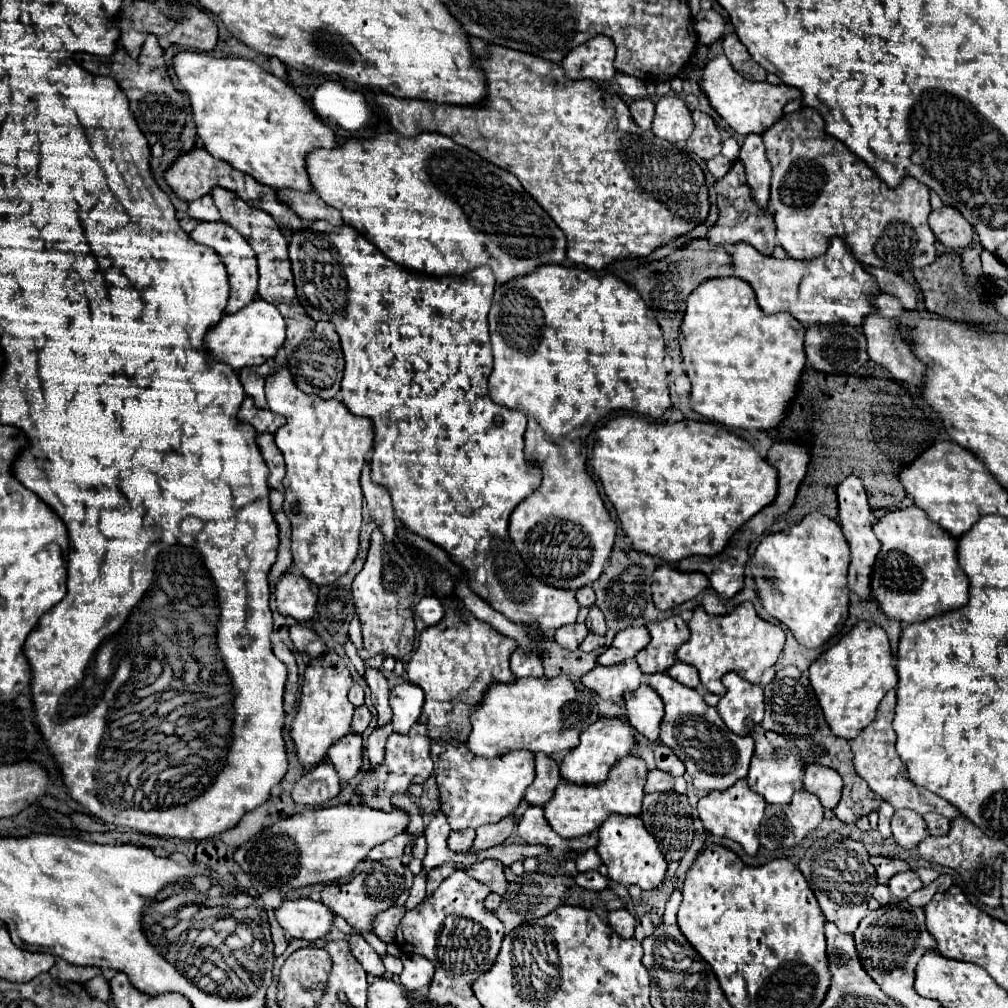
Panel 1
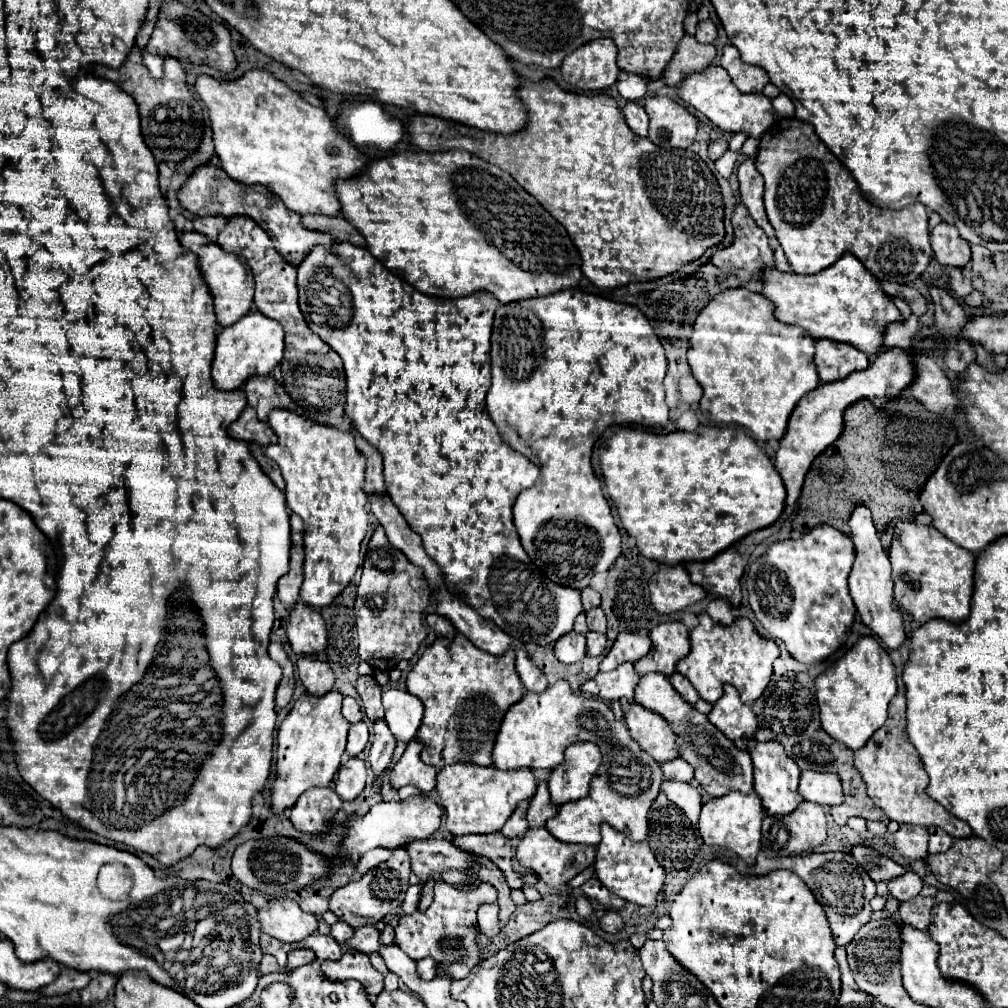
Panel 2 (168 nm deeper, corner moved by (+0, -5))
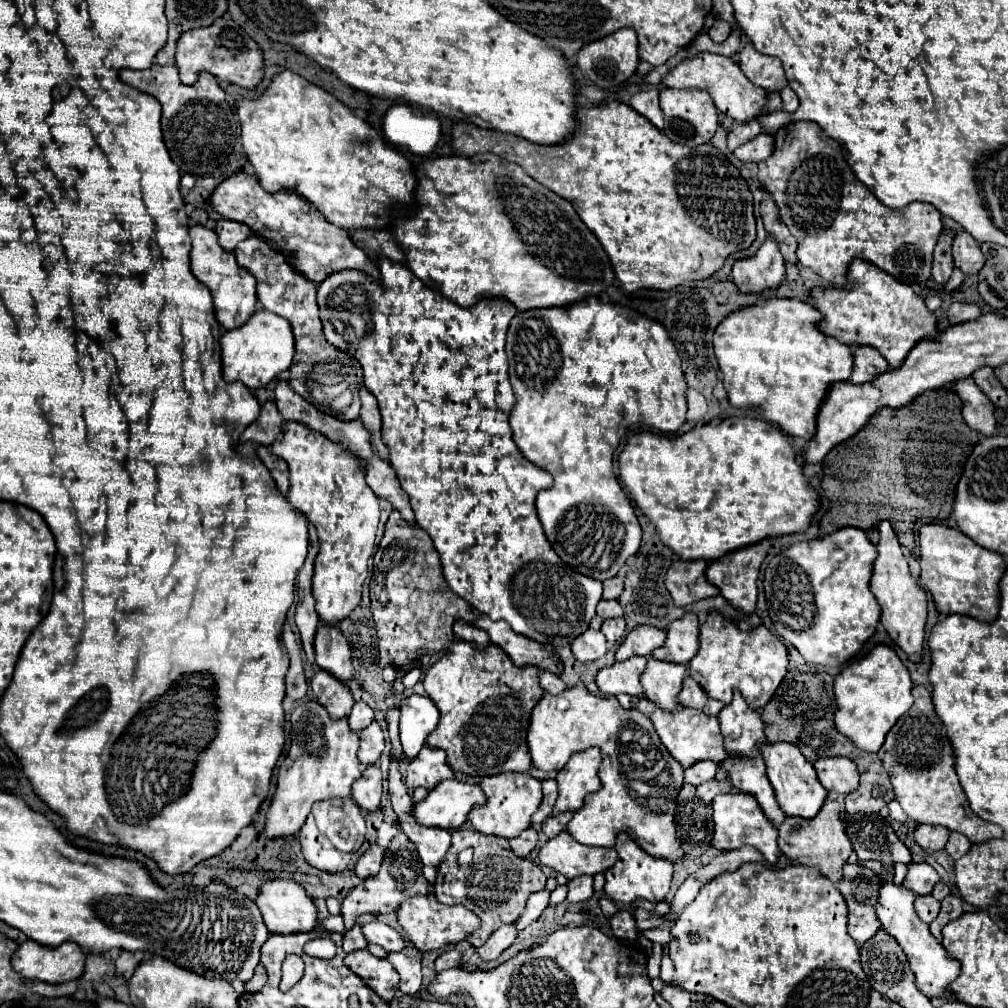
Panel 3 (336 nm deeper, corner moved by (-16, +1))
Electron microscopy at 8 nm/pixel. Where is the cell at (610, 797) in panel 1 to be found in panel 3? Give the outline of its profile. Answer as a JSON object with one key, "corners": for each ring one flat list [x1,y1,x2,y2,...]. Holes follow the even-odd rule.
{"corners":[[578,682,576,686,566,688,558,696,552,696,548,692,542,696,542,700,532,710,526,742,528,742,528,752,532,756,532,766,538,770,546,770,546,772,562,770,574,752,580,752,580,750,590,748,590,746,598,746,604,754,604,762,600,766,602,790,588,794,584,800,584,806,580,810,576,810,574,818,568,822,568,832,572,834,574,840,578,840,580,844,588,844,588,846,612,848,616,842,616,834,628,832,634,840,646,842,640,846,648,854,660,856,666,860,682,860,684,852,680,850,680,842,676,840,676,828,674,828,676,796,684,784,682,766,662,746,662,742,660,742,652,722,648,720,648,716,640,714,640,710,622,708,616,698,594,696,592,692,586,690,586,686,582,682],[626,732,630,732,632,736,626,738,624,736]]}

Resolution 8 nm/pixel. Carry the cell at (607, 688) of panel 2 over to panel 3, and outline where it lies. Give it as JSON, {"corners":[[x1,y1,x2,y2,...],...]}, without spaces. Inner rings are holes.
{"corners":[[632,656,626,662,614,662,608,668,602,668,596,676,596,684,602,694,618,696,622,692,630,696,642,696,642,684,640,676,646,670,646,658,644,656]]}

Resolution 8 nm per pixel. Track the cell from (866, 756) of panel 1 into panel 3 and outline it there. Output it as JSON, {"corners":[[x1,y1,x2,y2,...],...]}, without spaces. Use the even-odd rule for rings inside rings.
{"corners":[[914,686,912,694,912,708,898,718,898,722,886,736,882,748,878,750,878,758,888,770,890,782,894,786,896,800,900,802,908,818,912,818,918,824,938,824,948,830,962,832,974,844,986,842,990,838,1002,838,1000,826,984,822,970,810,966,802,966,796,954,772,952,746,946,736,946,728,934,712,930,690,926,686]]}

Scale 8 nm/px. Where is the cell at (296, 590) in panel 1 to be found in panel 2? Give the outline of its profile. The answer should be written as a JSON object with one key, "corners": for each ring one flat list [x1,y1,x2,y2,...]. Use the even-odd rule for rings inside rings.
{"corners":[[296,602,296,608,290,612,286,634,296,656,316,656,322,654,328,646,322,616,318,610,300,602]]}

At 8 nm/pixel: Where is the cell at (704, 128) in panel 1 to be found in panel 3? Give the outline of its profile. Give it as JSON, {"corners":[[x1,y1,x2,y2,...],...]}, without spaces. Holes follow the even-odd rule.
{"corners":[[750,120,746,124,740,124,736,126,730,134,728,134,728,150,734,152,738,146,746,144,748,140,752,140,754,136,760,134,760,124,756,120]]}

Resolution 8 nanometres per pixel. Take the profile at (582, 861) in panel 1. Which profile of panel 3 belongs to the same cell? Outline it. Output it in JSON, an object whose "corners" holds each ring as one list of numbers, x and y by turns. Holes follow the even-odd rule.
{"corners":[[584,876,584,878,572,878,568,882,568,900,570,902,582,902,588,900,592,896,592,878]]}

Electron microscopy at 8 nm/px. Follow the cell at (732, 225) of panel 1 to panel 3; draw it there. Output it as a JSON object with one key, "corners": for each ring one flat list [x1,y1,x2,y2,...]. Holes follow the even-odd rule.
{"corners":[[768,236,752,258,740,258,732,266,732,280,742,292,776,288,784,278,784,256,776,240]]}

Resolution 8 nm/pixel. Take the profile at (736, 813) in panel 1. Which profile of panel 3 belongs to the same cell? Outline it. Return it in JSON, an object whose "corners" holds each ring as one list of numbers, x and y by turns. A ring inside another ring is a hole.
{"corners":[[744,792,720,794,714,798,712,808,714,808,714,838,712,838,714,848,732,850,732,848,742,848,748,844,760,850,770,864,776,864,778,854,780,854,778,844,776,844,778,830,776,826,772,826,772,822,768,822,768,816,760,810,760,804,756,802,756,798]]}

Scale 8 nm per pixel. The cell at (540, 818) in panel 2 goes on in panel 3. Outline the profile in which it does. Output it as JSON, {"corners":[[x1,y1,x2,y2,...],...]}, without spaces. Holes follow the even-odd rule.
{"corners":[[572,812,548,816,548,818,544,820,544,824,542,824,542,832,544,832,548,838,554,838,556,834,560,834,560,832,566,830,566,824,572,820,572,816,574,816]]}

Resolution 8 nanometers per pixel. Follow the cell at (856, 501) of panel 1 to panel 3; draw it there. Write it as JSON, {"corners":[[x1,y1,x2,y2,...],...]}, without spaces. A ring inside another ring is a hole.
{"corners":[[882,520,878,524,878,534,880,534,880,542,876,546,878,558,874,562,870,590,872,590,872,594,876,596,876,600,882,608,880,622,886,628,886,632,890,634,890,638,910,656,910,660,918,660,920,654,922,654,922,646,924,646,924,626,926,626,926,616,928,616,926,592,910,576,908,560,906,560,902,546,900,546,900,542,898,542,888,520]]}

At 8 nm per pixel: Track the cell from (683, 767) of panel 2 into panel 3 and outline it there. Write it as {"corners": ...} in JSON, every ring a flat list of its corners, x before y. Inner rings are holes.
{"corners":[[700,760,696,764,692,764,690,768,684,770,684,782,688,784,702,784,702,782,708,782,714,778,718,770,718,764,716,762,708,762,708,760]]}

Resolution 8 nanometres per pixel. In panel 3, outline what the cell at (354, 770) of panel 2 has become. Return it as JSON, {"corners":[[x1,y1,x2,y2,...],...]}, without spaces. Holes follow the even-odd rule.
{"corners":[[376,764,366,766,362,776,352,784,352,798,354,802,368,810,374,812,380,804,380,796,382,796,382,772]]}

